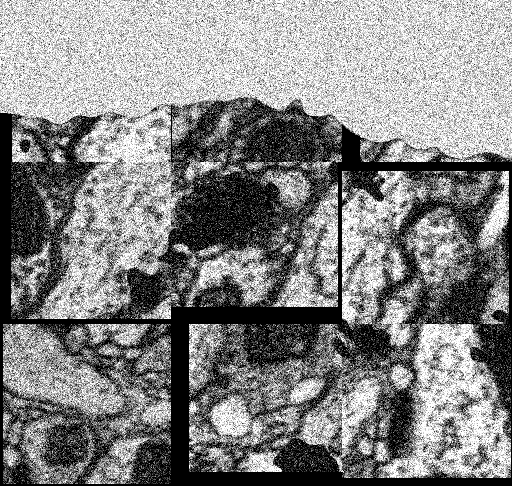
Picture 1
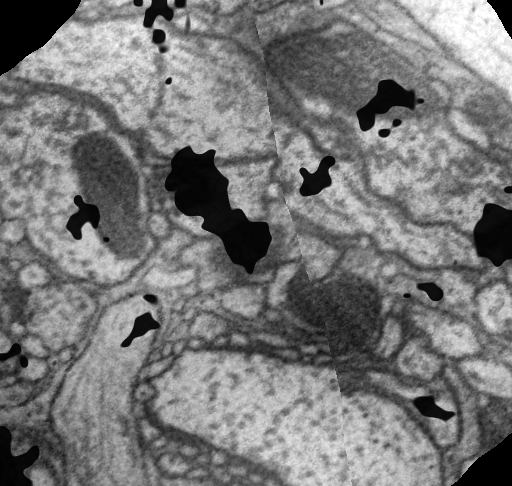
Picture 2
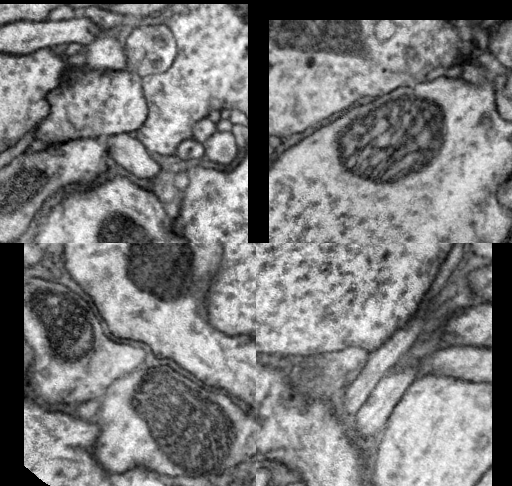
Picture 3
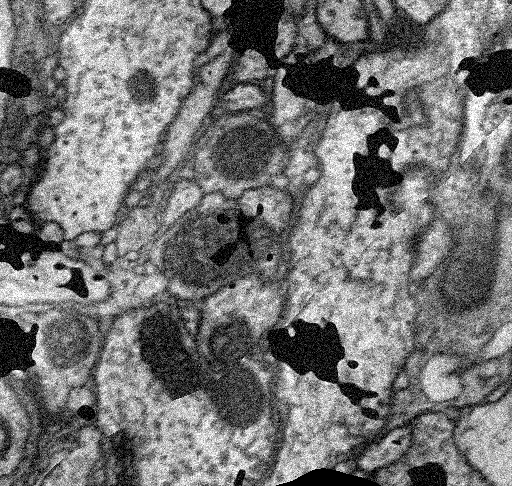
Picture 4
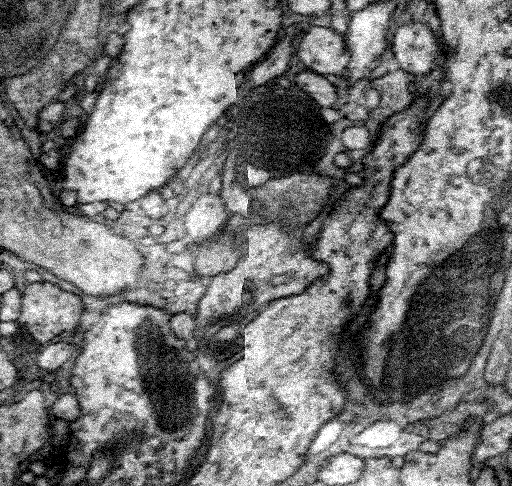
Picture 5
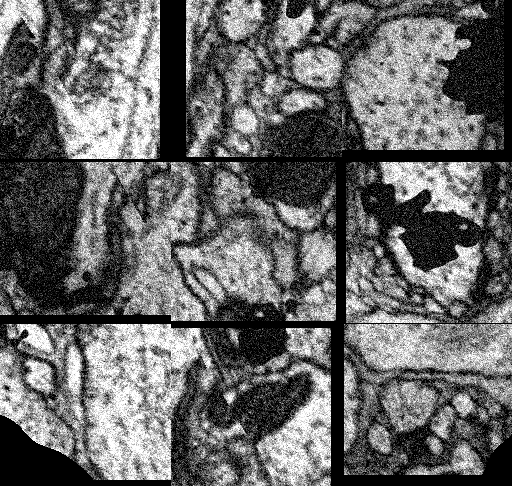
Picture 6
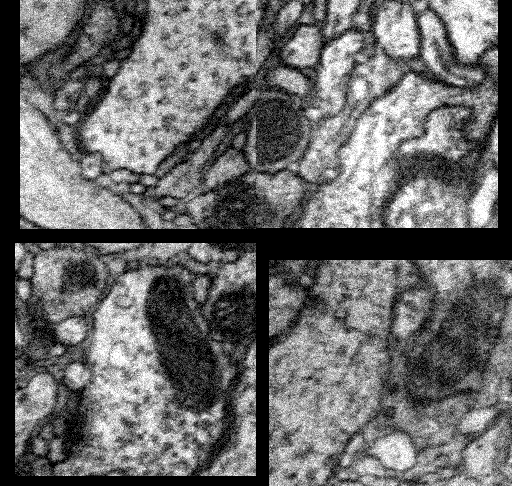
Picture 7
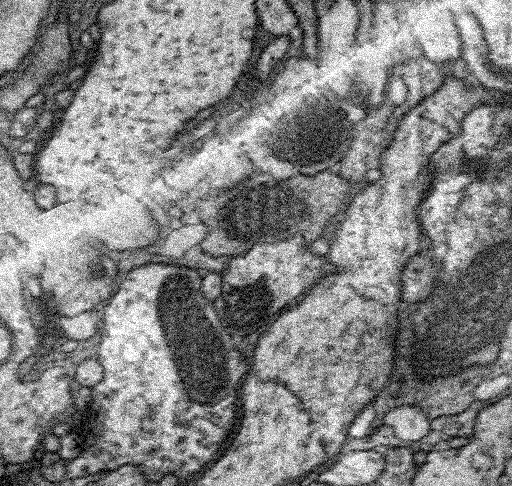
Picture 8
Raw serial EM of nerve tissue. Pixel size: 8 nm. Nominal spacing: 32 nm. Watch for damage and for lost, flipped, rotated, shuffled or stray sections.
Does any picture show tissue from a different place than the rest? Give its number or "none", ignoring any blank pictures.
3

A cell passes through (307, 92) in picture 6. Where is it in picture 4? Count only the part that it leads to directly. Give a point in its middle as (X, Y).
(244, 97)

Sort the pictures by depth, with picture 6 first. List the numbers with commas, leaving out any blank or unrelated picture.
6, 5, 2, 8, 7, 1, 4

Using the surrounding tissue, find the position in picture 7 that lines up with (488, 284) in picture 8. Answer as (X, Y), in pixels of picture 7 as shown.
(474, 316)

